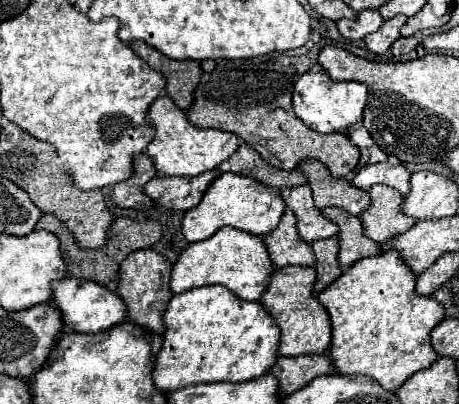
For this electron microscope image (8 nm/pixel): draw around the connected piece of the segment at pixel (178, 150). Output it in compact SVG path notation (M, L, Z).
M166 95L158 97L148 113L148 121L156 127L156 137L148 145L146 153L152 157L160 175L182 175L192 177L206 171L216 169L222 161L226 161L238 149L238 137L220 129L198 129L194 127L186 113L176 107L176 103Z

